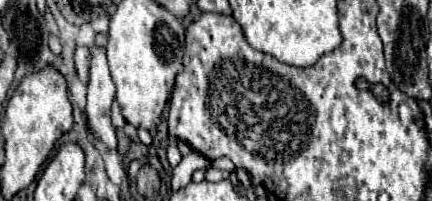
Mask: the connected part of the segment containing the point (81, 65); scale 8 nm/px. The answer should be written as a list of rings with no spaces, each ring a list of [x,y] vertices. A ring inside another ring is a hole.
[[[77,47],[75,67],[77,67],[77,77],[81,83],[87,83],[87,79],[89,79],[89,63],[91,63],[91,49],[89,47]]]

